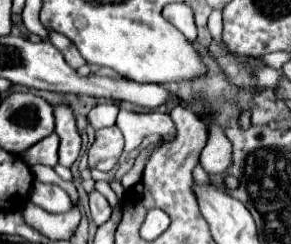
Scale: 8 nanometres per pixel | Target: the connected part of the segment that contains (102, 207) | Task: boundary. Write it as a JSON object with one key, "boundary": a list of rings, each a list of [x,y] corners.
{"boundary":[[[98,191],[90,193],[90,211],[92,211],[92,219],[96,225],[102,225],[110,219],[112,207],[108,205],[108,201],[104,199],[104,195],[100,195]]]}

